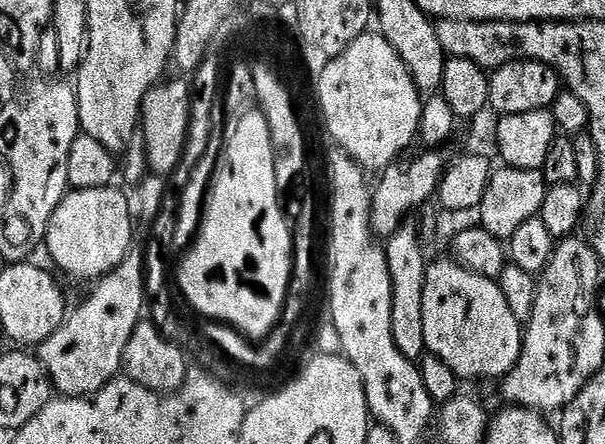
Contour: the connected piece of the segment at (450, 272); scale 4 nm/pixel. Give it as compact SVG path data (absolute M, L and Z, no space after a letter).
M428 265L425 280L425 344L427 353L436 354L460 380L502 379L515 367L523 347L520 318L509 308L498 281L477 276L464 266Z

